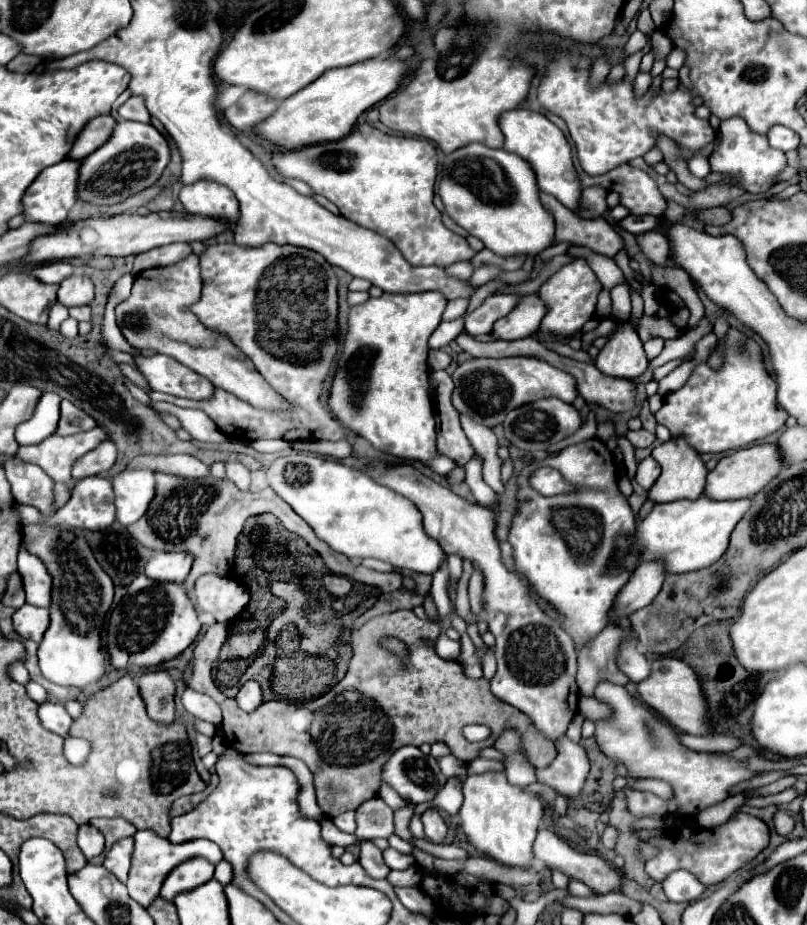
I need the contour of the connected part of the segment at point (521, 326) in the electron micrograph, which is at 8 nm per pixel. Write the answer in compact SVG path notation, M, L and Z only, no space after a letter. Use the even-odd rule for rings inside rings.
M525 294L519 298L517 306L509 316L495 322L493 334L501 340L517 340L527 338L537 332L537 324L541 324L541 316L545 314L545 304L541 304L537 294Z

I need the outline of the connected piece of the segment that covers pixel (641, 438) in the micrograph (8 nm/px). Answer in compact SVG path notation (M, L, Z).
M641 428L641 430L629 430L627 432L627 440L635 448L647 448L647 446L651 446L657 440L657 436L653 432L647 432L645 428Z

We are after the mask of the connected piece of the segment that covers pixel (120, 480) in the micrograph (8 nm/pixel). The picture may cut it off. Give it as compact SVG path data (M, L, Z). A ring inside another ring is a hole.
M129 470L113 478L117 520L123 526L137 522L149 508L155 496L155 476L151 470Z

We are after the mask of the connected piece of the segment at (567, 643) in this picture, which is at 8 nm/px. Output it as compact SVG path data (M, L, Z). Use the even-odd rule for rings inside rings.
M373 464L367 472L373 480L409 498L417 506L423 516L425 534L437 540L447 556L457 554L461 560L467 560L473 568L481 570L485 578L485 620L489 624L489 632L497 640L497 672L489 680L491 692L499 700L505 700L507 704L513 704L517 710L525 712L547 740L557 742L577 714L577 652L571 636L543 612L523 580L505 568L501 548L495 538L495 514L489 508L469 502L453 494L449 488L439 486L411 466L387 468L383 464ZM475 530L477 534L473 534Z

